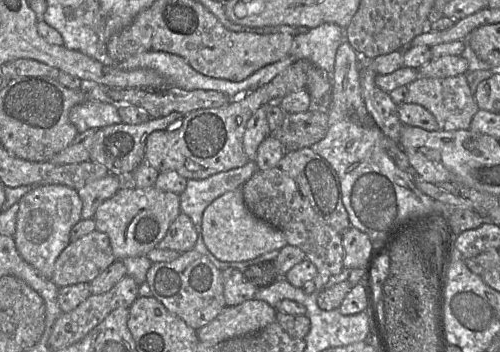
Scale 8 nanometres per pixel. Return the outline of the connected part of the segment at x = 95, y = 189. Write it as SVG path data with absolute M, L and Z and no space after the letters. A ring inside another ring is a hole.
M111 173L78 189L77 192L82 201L81 218L93 218L97 208L114 196L119 189L119 177Z

